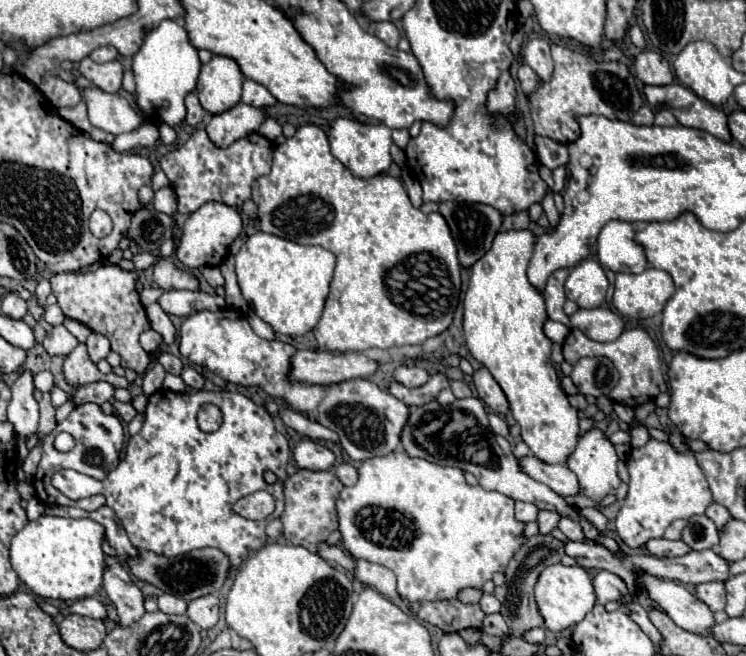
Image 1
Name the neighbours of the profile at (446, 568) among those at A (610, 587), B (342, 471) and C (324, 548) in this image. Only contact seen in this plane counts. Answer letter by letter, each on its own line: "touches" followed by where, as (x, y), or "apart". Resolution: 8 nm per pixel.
A: apart
B: touches (357, 478)
C: touches (347, 552)

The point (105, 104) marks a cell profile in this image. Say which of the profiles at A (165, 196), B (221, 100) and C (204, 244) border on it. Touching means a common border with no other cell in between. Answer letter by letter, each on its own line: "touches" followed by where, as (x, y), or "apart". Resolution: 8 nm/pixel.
A: apart
B: apart
C: apart

